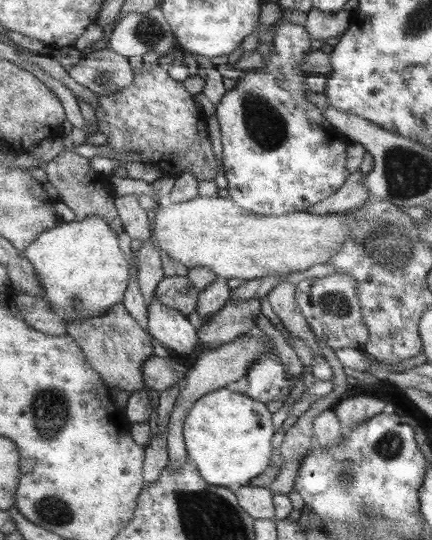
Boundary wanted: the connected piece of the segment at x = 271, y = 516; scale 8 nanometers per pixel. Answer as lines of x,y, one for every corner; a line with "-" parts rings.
249,484
235,488
239,506
257,520
276,521
273,505
274,493
269,488
255,487

